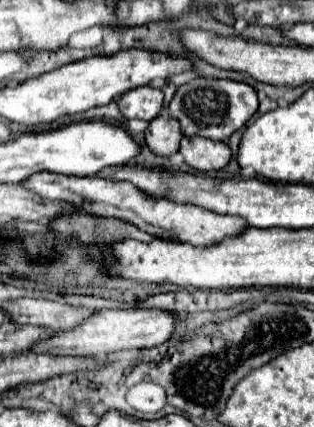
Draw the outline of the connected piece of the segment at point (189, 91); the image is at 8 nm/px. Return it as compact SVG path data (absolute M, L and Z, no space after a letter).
M197 77L195 81L189 81L175 91L175 97L169 105L169 113L181 123L183 135L201 135L215 141L227 141L231 133L241 129L251 119L257 107L257 91L251 85L229 79Z

